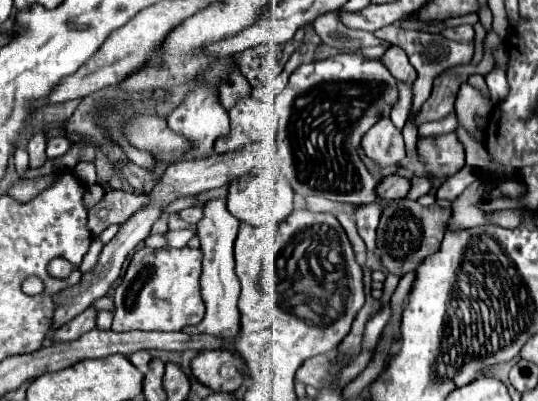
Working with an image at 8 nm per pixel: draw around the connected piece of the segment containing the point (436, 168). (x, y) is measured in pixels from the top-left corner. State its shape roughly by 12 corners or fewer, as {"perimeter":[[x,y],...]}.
{"perimeter":[[455,133],[419,139],[425,163],[407,161],[399,175],[447,179],[465,165]]}

